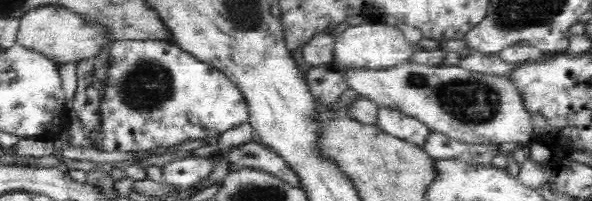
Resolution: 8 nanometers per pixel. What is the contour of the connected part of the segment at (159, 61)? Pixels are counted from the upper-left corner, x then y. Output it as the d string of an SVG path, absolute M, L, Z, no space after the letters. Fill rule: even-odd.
M116 40L110 50L112 83L103 98L102 129L106 152L146 151L173 147L185 141L215 139L219 134L246 123L244 98L238 88L219 69L184 52L170 40Z

